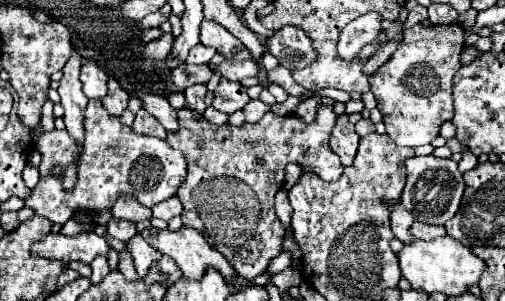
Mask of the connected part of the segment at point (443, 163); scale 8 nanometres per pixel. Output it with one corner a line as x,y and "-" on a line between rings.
412,156
406,160
408,180
402,192
402,204
418,222
424,224
446,224
460,208
464,180
458,172
458,164
452,158
436,158
436,156

